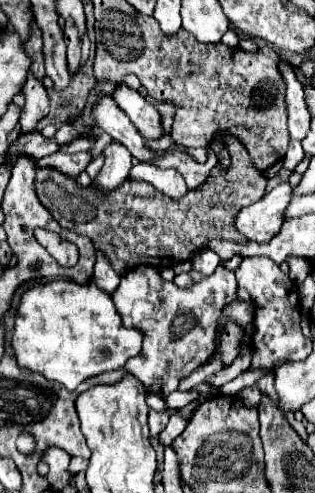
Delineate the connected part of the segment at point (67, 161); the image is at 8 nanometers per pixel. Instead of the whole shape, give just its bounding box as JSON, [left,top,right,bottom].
[37,151,91,177]

